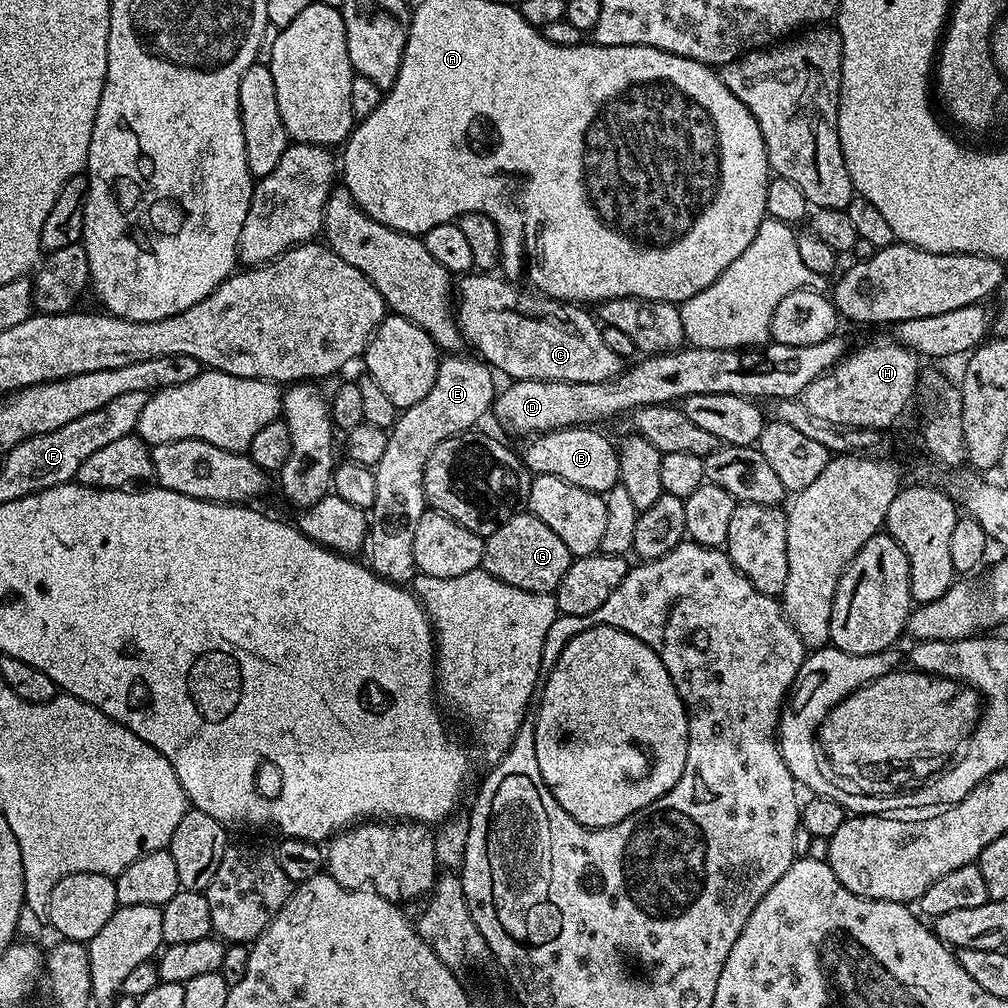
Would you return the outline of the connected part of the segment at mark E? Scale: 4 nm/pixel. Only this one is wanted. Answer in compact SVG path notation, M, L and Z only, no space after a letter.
M448 354L441 359L440 369L434 378L434 386L430 386L430 394L426 394L422 402L414 402L414 406L403 409L397 415L396 422L388 434L386 451L374 465L376 477L374 478L374 502L370 509L370 543L366 548L369 561L367 560L367 563L376 575L392 585L411 585L418 575L414 562L414 530L418 530L418 518L422 518L426 510L424 467L426 458L430 456L430 450L434 450L434 446L438 446L438 442L446 438L459 436L462 432L475 429L479 425L476 423L487 412L489 415L490 407L498 392L498 388L492 385L493 369L485 363L478 364L474 360L466 360L463 356Z

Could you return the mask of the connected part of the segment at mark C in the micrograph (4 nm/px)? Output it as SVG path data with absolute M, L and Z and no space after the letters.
M468 274L461 284L459 281L458 296L463 300L458 306L458 322L497 373L505 372L513 381L606 384L625 371L625 361L606 346L601 325L587 307L539 294L527 296L492 275L496 274Z

